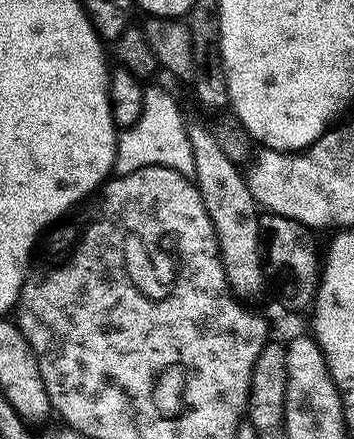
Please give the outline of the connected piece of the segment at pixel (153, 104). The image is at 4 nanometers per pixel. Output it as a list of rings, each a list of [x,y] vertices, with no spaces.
[[[145,86],[143,112],[131,128],[120,131],[117,151],[113,161],[113,174],[130,174],[148,166],[166,166],[175,172],[189,176],[193,174],[191,140],[187,136],[187,118],[181,115],[177,102],[161,86]]]

